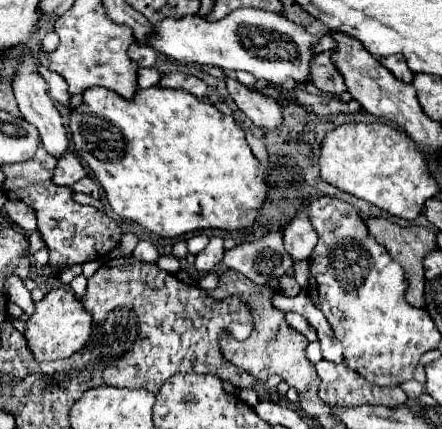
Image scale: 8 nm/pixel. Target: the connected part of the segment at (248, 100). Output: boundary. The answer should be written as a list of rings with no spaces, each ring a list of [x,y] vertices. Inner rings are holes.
[[[225,78],[225,82],[227,82],[227,90],[231,98],[235,100],[237,108],[245,112],[253,120],[255,126],[273,132],[283,124],[281,106],[273,98],[267,98],[259,92],[249,90],[247,86],[239,84],[235,78]]]

